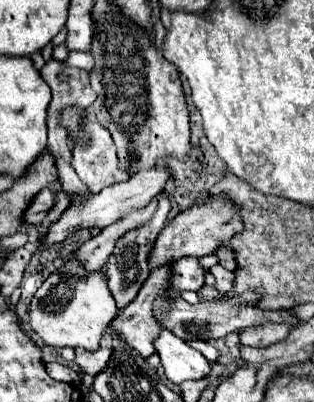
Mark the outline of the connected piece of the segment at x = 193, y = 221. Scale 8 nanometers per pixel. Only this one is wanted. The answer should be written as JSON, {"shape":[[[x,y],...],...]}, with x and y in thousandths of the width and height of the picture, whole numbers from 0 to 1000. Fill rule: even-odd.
{"shape":[[[685,495],[685,500],[653,500],[646,510],[615,510],[519,565],[487,619],[475,624],[475,664],[500,669],[576,639],[634,644],[646,634],[678,634],[685,619],[704,614],[704,600],[742,590],[755,575],[768,575],[768,545],[755,535],[755,520],[729,500]]]}

